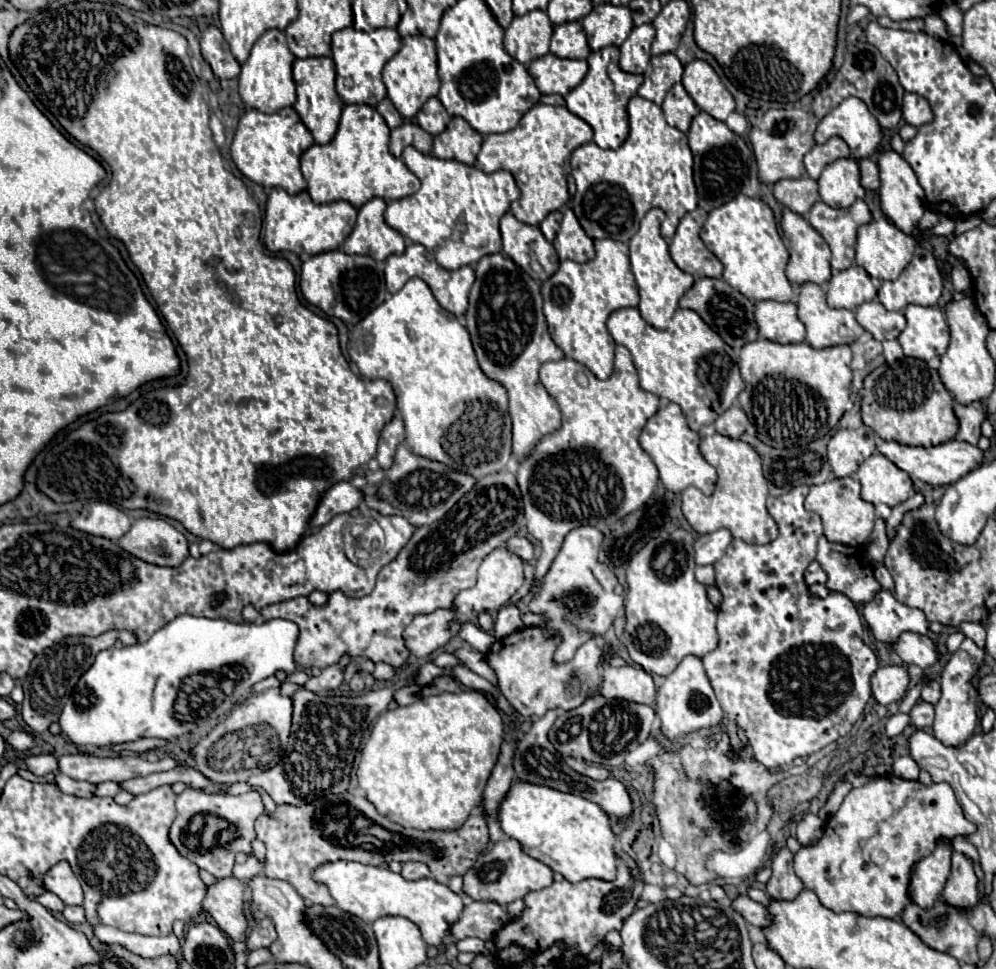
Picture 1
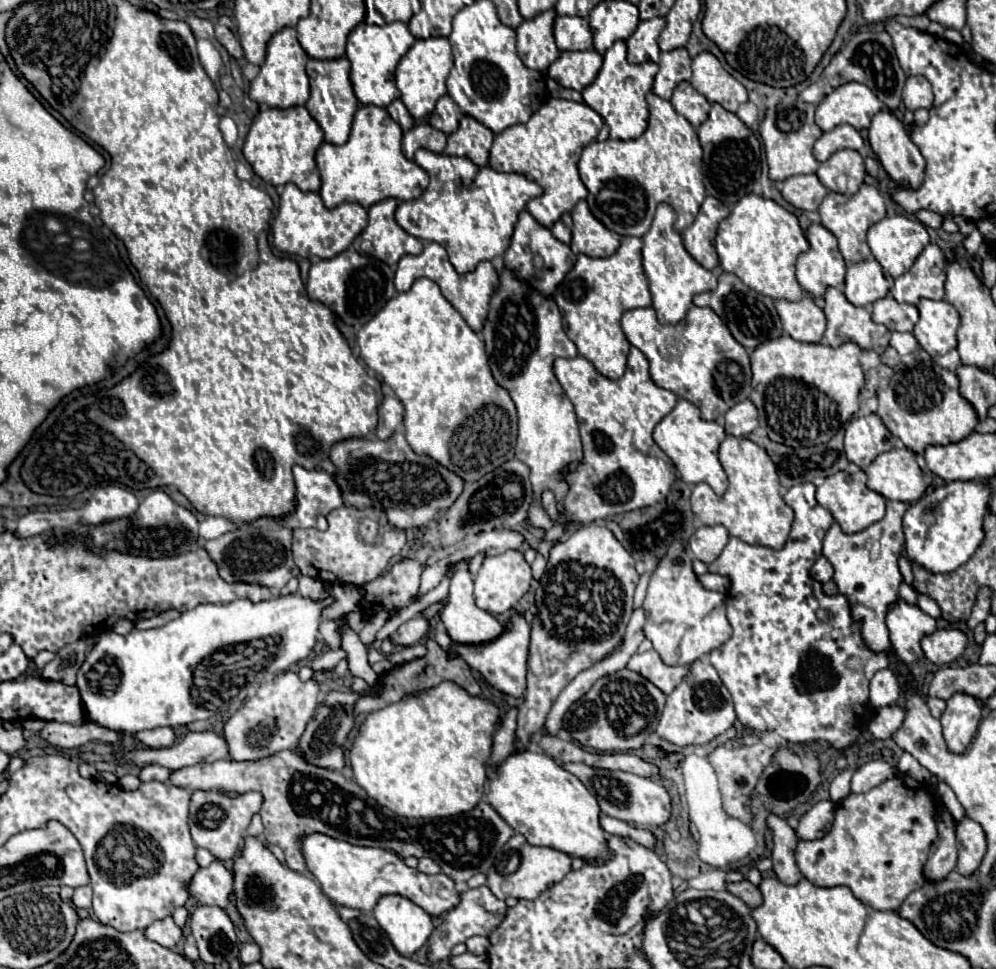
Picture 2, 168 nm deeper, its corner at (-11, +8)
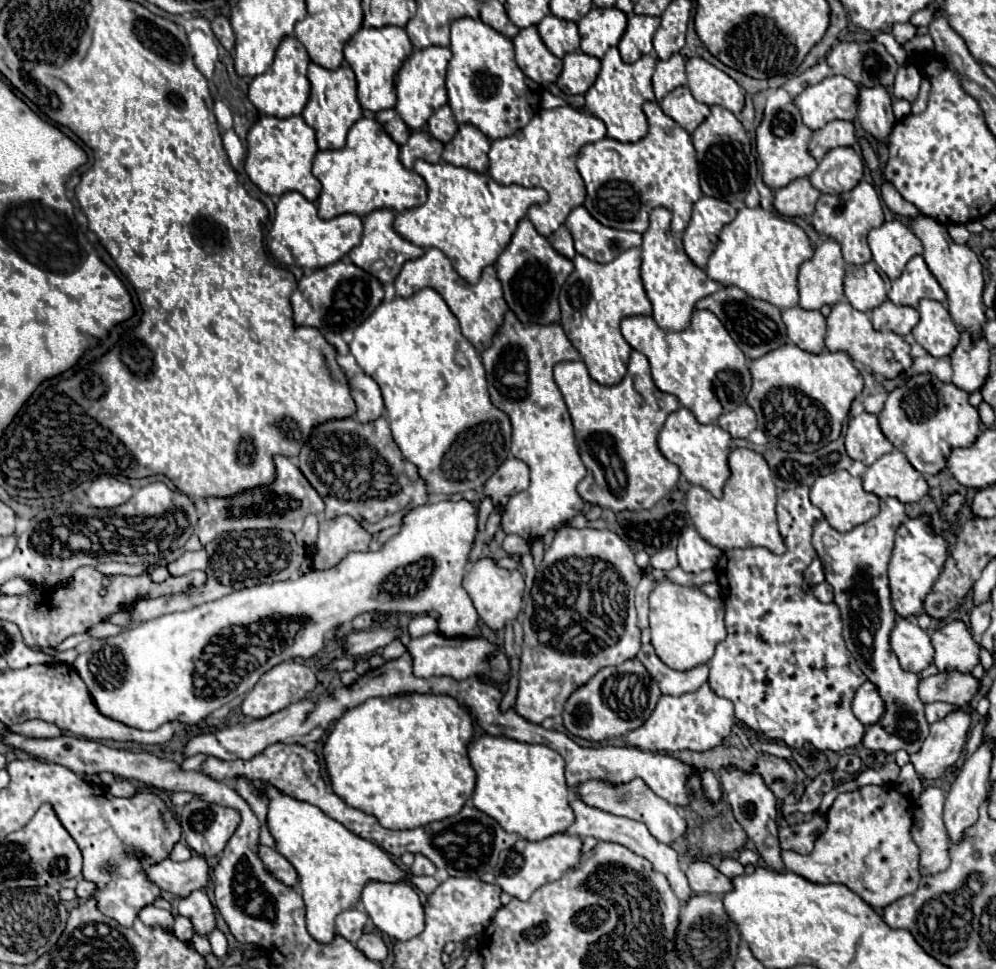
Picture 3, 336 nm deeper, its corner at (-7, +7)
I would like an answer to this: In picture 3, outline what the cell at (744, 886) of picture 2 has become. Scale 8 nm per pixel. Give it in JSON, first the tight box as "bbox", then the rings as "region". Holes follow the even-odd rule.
{"bbox":[685,861,731,895],"region":[[[691,861],[687,871],[685,871],[689,885],[695,893],[715,893],[715,895],[723,895],[727,891],[731,891],[731,881],[729,877],[725,877],[721,871],[717,871],[711,863],[707,861]]]}

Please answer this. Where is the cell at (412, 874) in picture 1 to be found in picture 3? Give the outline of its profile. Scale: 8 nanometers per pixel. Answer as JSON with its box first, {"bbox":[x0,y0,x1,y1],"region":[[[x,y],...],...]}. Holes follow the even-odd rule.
{"bbox":[411,855,435,875],"region":[[[415,855],[415,863],[411,865],[413,875],[435,875],[435,865],[425,855]]]}

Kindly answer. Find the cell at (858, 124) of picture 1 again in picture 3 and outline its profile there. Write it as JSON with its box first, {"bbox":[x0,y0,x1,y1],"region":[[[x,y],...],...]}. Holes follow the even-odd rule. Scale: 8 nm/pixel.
{"bbox":[795,75,857,129],"region":[[[833,75],[805,87],[795,105],[809,129],[821,129],[835,119],[853,121],[857,117],[857,85],[847,77]]]}

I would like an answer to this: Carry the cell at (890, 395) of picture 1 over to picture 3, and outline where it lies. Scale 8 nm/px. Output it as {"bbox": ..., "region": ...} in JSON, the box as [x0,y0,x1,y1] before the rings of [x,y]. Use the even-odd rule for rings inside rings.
{"bbox":[879,375,979,475],"region":[[[935,375],[911,377],[903,387],[889,393],[879,425],[895,449],[905,453],[909,463],[921,471],[937,475],[947,467],[947,455],[955,447],[971,447],[979,435],[979,413],[969,405],[967,393],[953,383],[943,383]]]}

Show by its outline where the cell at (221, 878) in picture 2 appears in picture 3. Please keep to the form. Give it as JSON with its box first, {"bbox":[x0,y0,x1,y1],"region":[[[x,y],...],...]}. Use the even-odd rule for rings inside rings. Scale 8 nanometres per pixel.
{"bbox":[145,853,209,897],"region":[[[197,853],[183,863],[175,863],[171,859],[163,859],[145,871],[147,879],[151,879],[161,891],[167,891],[177,897],[185,897],[195,889],[205,889],[209,881],[209,867],[203,857]]]}

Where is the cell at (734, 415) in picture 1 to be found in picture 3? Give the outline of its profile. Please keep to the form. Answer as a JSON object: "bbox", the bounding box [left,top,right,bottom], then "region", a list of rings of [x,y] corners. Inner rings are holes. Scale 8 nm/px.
{"bbox":[719,405,757,439],"region":[[[741,405],[731,413],[725,413],[719,417],[719,425],[731,433],[733,439],[737,437],[747,437],[755,427],[757,427],[757,419],[755,419],[755,411],[749,405]]]}

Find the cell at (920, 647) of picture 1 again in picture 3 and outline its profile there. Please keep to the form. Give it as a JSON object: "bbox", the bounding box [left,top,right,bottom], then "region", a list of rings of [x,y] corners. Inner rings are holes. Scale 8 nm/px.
{"bbox":[931,619,979,673],"region":[[[955,619],[931,635],[935,647],[935,665],[943,671],[969,673],[979,663],[979,643],[973,639],[969,627]]]}

